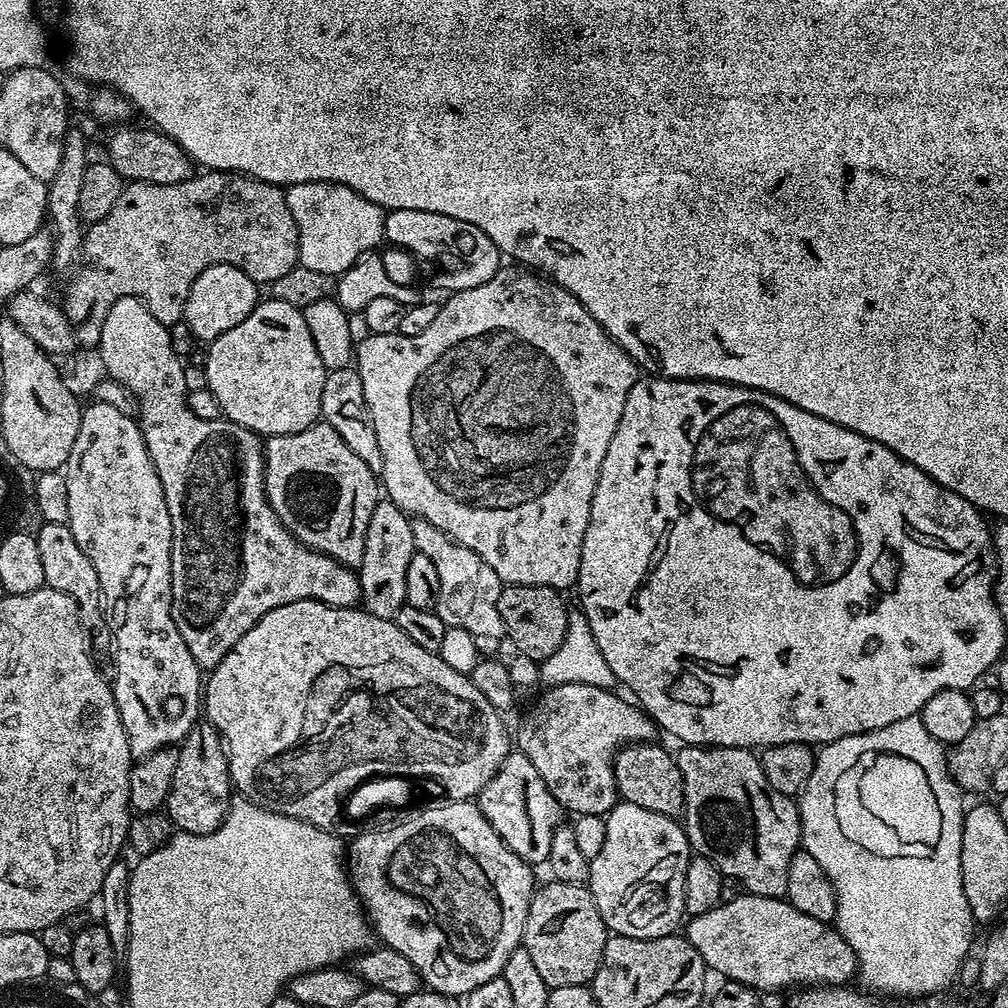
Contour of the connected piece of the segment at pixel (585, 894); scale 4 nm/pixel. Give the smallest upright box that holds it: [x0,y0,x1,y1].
[522,879,610,989]

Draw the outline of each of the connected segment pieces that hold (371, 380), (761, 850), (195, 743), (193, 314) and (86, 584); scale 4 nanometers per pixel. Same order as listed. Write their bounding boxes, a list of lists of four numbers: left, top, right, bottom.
[[354,266,638,590],[676,746,802,897],[166,723,233,836],[183,264,258,342],[36,524,106,634]]

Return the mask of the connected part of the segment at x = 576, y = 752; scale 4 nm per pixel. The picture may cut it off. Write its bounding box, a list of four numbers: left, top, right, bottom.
[515,683,658,816]

